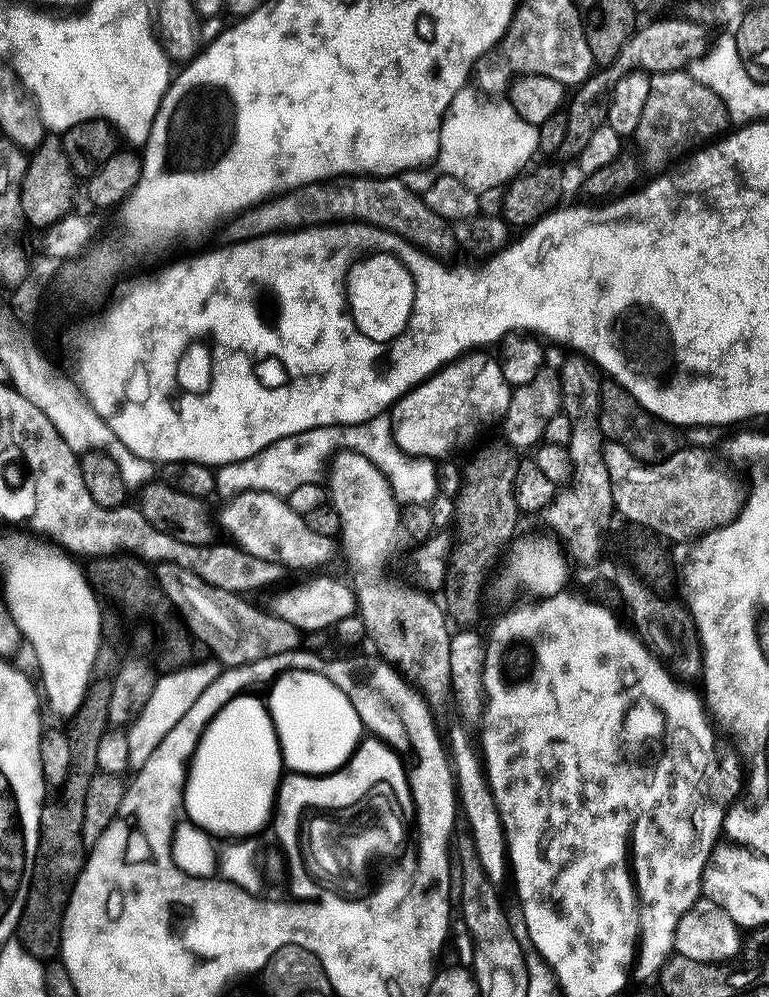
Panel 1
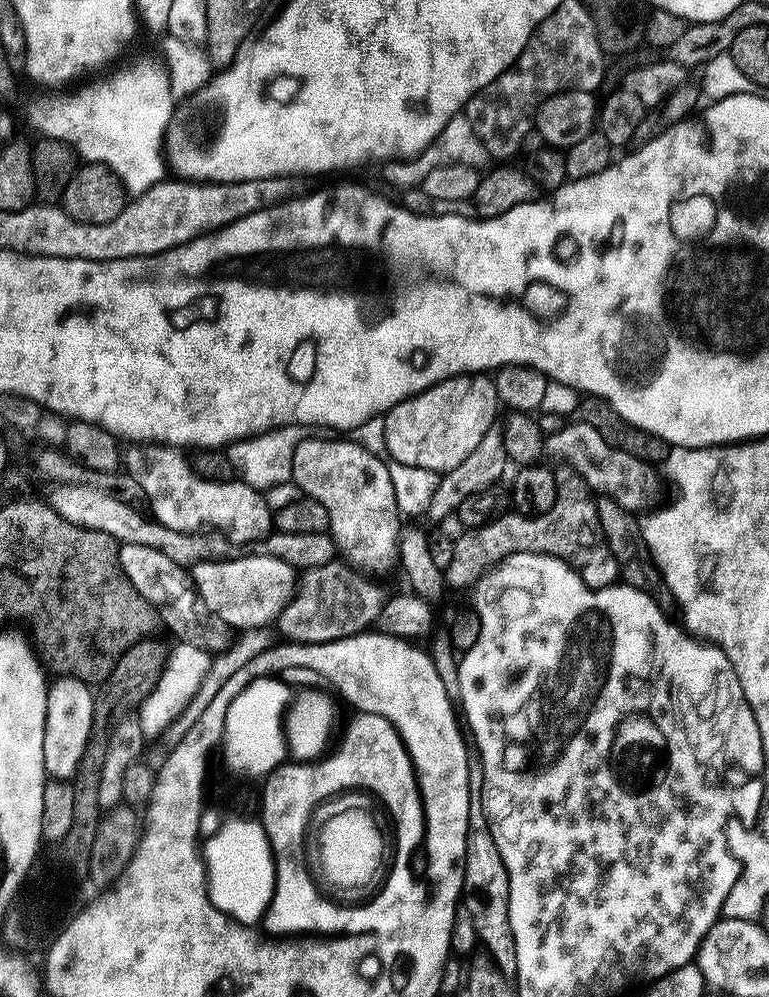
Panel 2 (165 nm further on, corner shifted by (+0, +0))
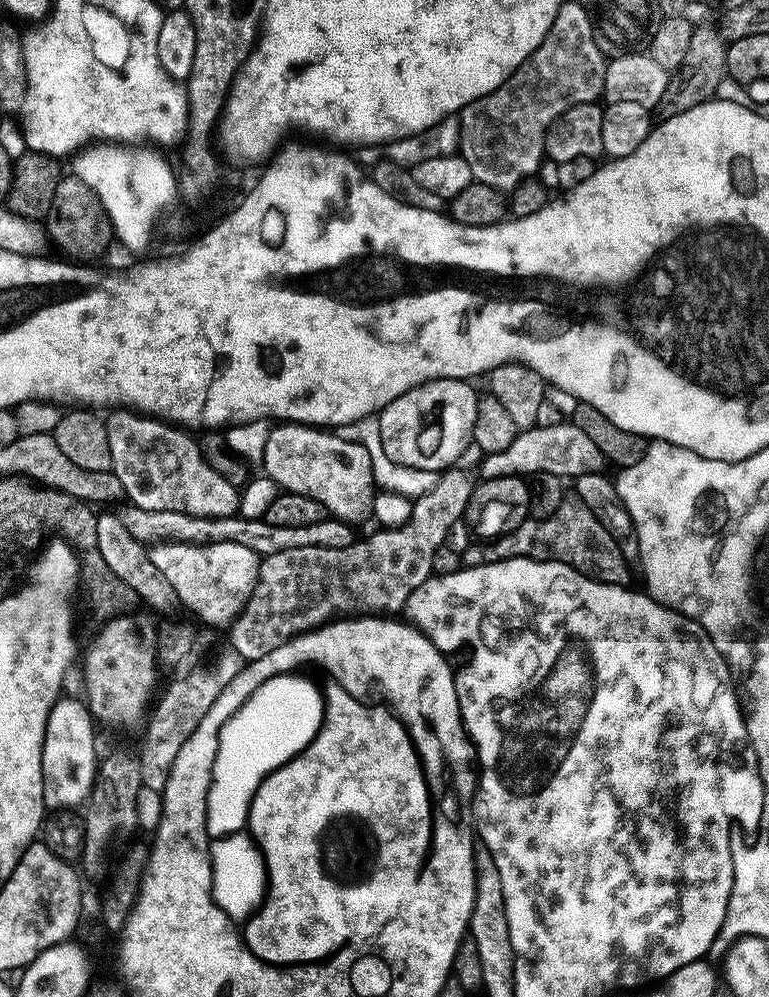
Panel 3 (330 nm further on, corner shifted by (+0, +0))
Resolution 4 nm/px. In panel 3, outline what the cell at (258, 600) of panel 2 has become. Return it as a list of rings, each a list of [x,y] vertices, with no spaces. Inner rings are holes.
[[[234,540],[156,542],[148,548],[148,557],[162,570],[166,582],[174,586],[177,601],[198,612],[208,624],[227,625],[252,593],[260,572],[257,553]]]

